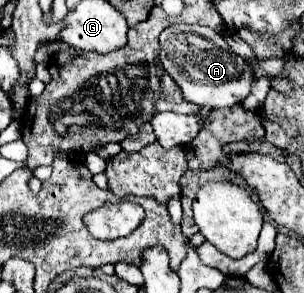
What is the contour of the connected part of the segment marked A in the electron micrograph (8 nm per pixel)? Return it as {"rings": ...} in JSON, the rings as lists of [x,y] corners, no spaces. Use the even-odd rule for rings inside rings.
{"rings":[[[172,24],[160,36],[160,62],[176,80],[188,102],[204,108],[224,108],[242,104],[254,84],[252,68],[246,60],[230,50],[226,40],[208,26]]]}

